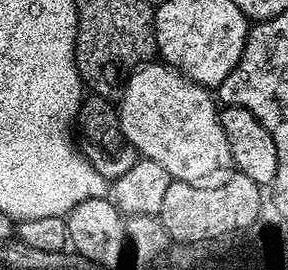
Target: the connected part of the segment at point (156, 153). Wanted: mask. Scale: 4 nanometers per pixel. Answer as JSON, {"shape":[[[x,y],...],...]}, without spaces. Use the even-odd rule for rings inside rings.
{"shape":[[[146,63],[129,74],[119,98],[121,126],[128,144],[137,148],[142,158],[159,163],[174,181],[191,183],[195,187],[225,185],[234,176],[235,166],[227,135],[221,126],[221,115],[214,94],[204,85],[197,85],[189,78],[164,63]]]}

